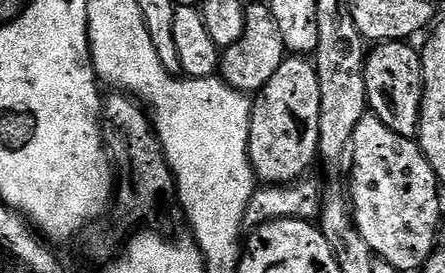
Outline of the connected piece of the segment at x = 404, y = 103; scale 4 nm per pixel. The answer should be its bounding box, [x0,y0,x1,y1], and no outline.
[365,41,423,139]

